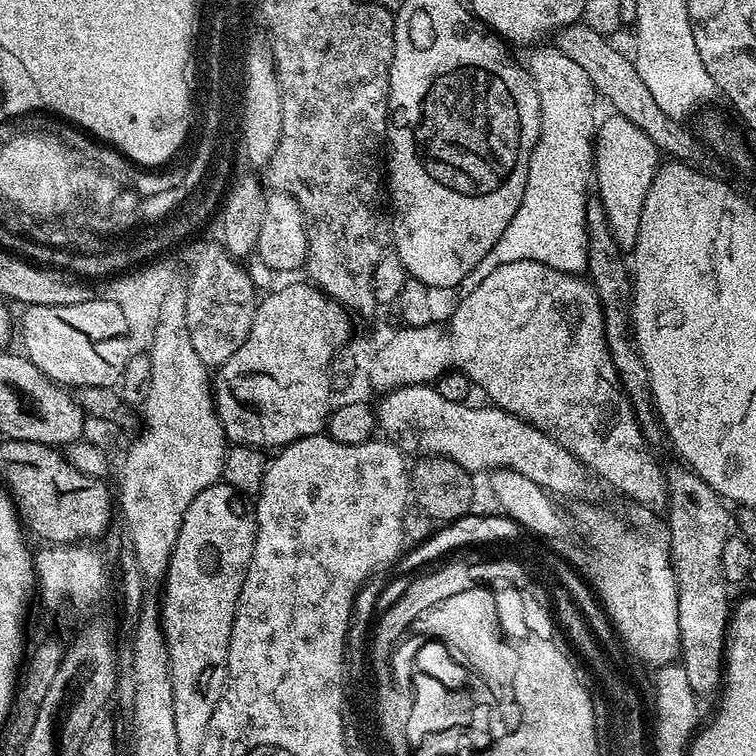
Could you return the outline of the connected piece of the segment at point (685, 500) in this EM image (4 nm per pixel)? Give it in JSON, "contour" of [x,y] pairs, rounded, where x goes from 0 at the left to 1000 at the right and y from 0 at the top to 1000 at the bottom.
{"contour":[[[909,618],[884,619],[884,693],[881,704],[886,710],[886,729],[890,734],[893,750],[897,753],[897,771],[899,786],[897,791],[897,833],[899,835],[899,866],[907,897],[921,915],[922,922],[943,918],[951,911],[955,902],[955,880],[958,860],[963,839],[963,821],[966,819],[966,794],[963,799],[963,782],[966,774],[955,759],[955,728],[960,717],[971,706],[971,677],[960,665],[956,656],[951,656],[931,634],[911,622]]]}

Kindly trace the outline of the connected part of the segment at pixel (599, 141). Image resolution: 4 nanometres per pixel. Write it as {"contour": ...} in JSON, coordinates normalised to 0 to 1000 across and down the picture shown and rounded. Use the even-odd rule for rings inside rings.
{"contour":[[[816,151],[806,159],[795,157],[786,187],[786,249],[802,278],[804,302],[812,320],[823,331],[835,331],[841,324],[849,294],[849,272],[868,234],[868,224],[876,216],[876,202],[837,161]]]}

